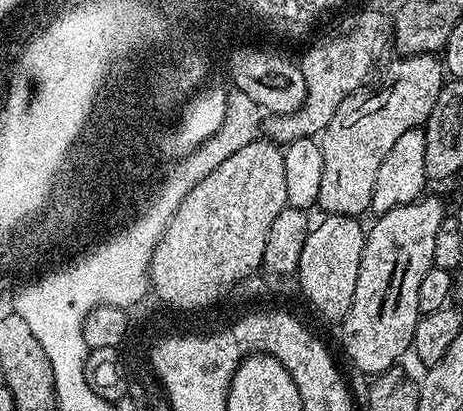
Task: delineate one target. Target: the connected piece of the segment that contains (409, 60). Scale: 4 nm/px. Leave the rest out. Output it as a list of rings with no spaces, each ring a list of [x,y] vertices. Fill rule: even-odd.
[[[413,54],[396,57],[396,62],[383,74],[383,79],[358,94],[341,100],[341,108],[323,129],[323,167],[318,205],[327,209],[328,215],[359,216],[371,205],[373,184],[381,160],[397,144],[407,130],[426,123],[437,96],[445,85],[445,66],[434,54]],[[372,89],[372,90],[371,90]]]

